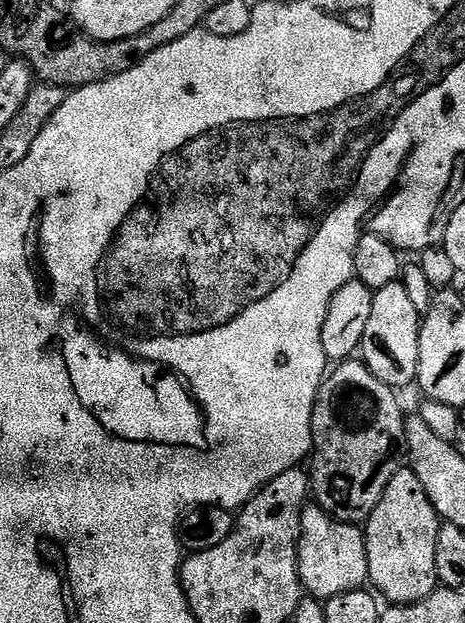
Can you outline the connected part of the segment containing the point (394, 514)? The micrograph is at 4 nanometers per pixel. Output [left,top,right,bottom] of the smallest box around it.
[362,469,441,604]

